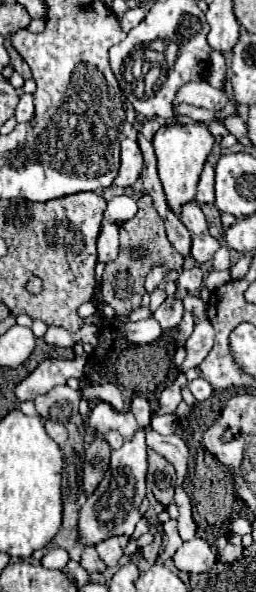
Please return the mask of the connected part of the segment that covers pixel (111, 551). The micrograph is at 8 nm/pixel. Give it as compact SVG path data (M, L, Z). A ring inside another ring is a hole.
M113 536L113 538L107 538L105 542L99 542L95 548L103 558L103 562L113 568L119 564L119 558L123 556L123 548L127 546L127 542L129 542L127 536Z

